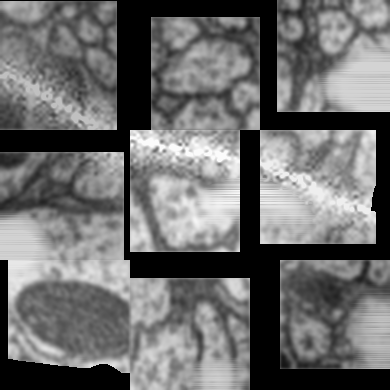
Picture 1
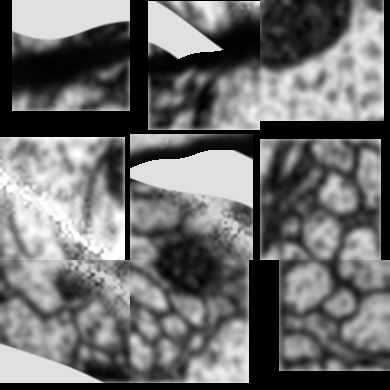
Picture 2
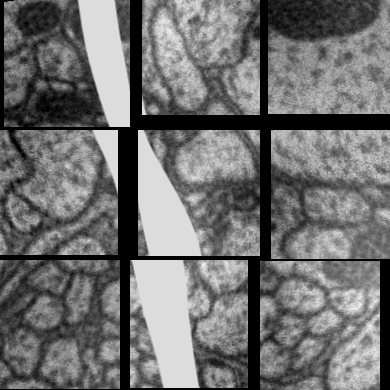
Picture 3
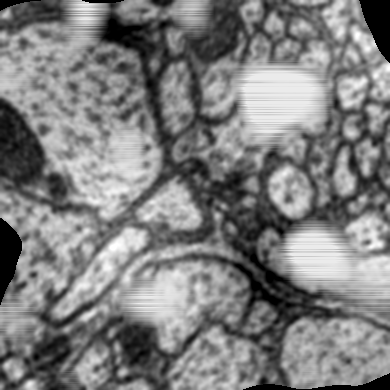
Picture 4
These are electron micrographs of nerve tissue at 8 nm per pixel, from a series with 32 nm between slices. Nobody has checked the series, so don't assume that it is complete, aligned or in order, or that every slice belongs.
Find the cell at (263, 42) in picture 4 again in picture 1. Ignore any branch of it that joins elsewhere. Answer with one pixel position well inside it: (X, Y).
(106, 69)

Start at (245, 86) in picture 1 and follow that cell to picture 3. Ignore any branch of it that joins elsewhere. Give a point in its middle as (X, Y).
(199, 304)

